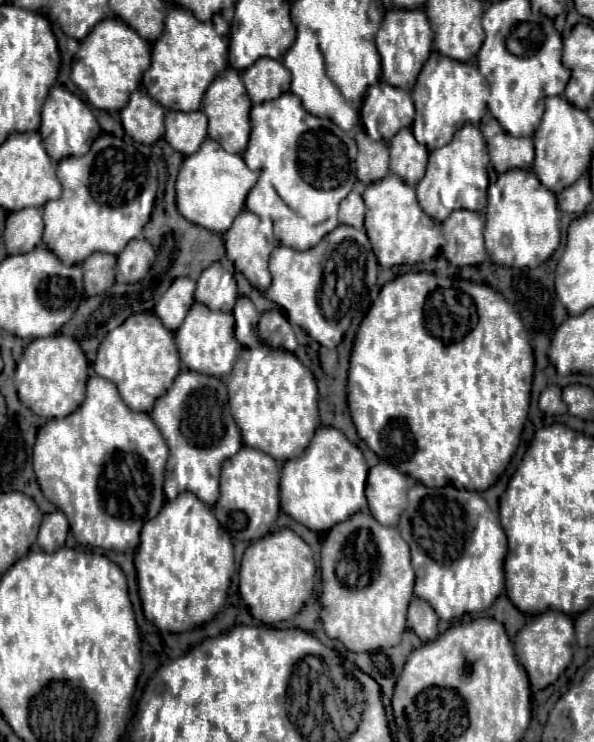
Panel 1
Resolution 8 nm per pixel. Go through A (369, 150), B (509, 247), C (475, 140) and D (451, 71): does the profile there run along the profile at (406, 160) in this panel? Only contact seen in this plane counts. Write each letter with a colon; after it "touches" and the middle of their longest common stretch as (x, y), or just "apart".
A: touches (388, 158)
B: apart
C: touches (425, 168)
D: touches (418, 140)

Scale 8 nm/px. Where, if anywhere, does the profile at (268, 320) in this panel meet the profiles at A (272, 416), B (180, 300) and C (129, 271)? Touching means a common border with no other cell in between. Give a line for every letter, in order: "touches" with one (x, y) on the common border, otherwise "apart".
A: touches (277, 347)
B: apart
C: apart

